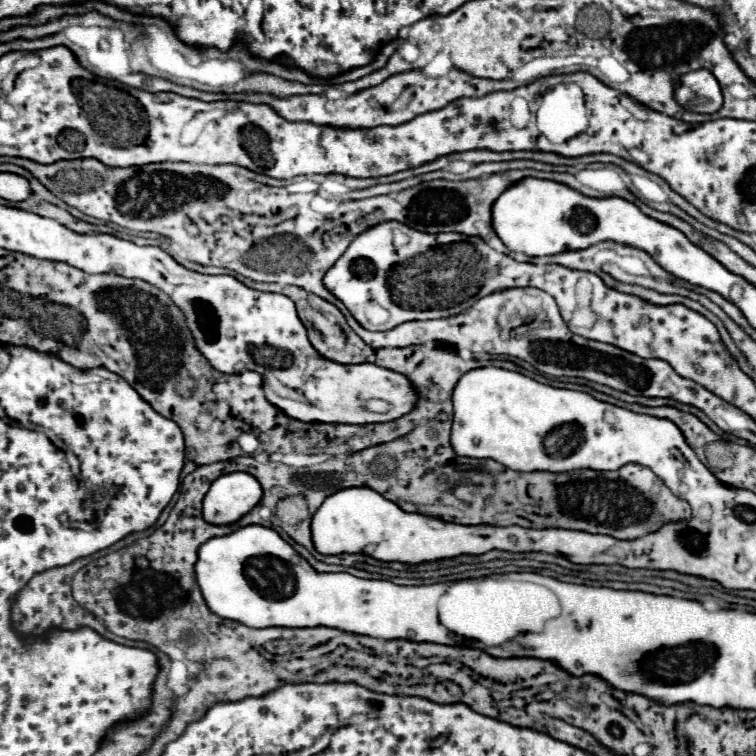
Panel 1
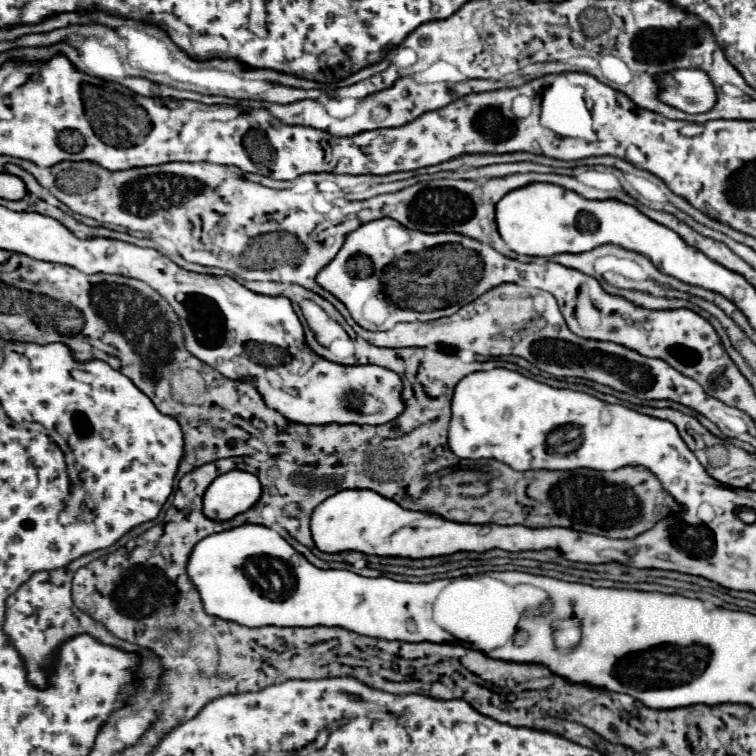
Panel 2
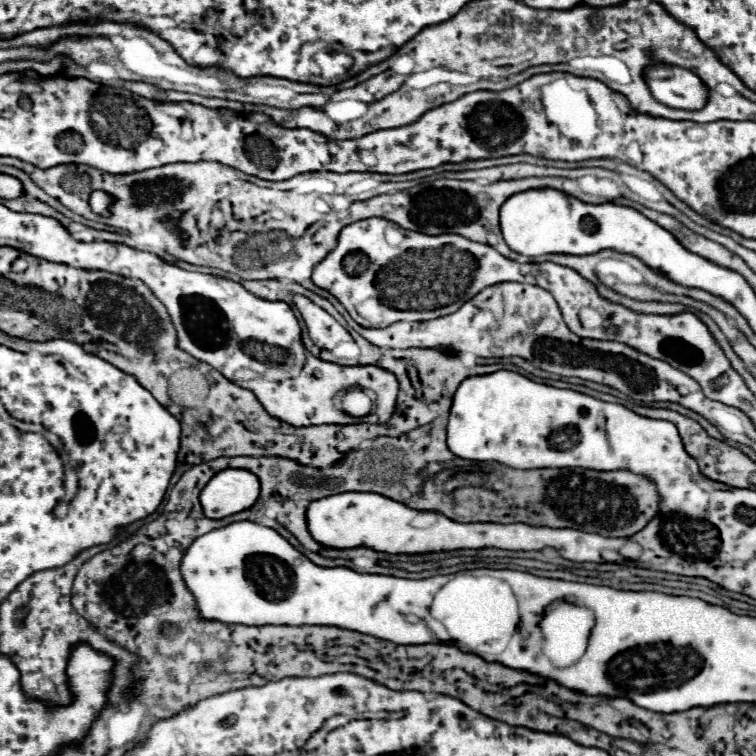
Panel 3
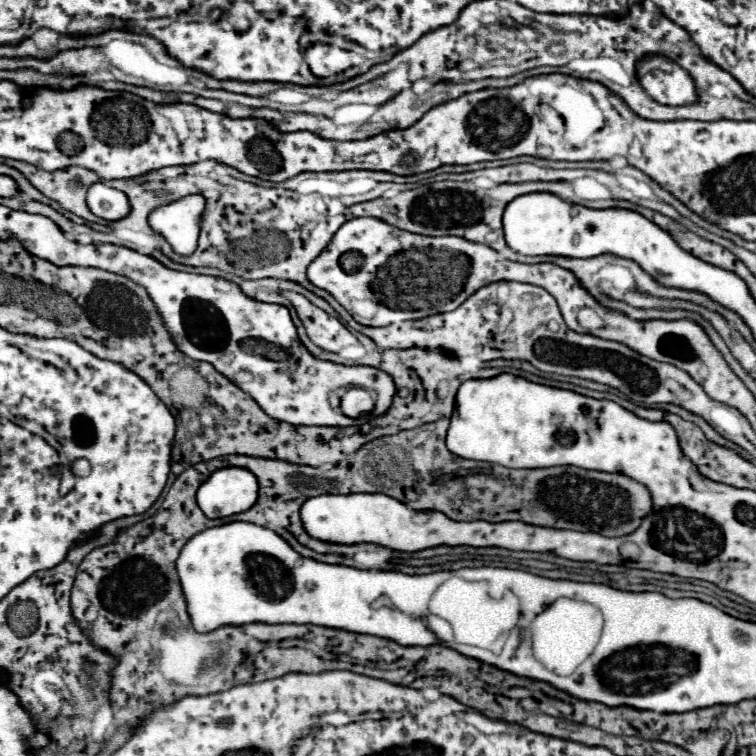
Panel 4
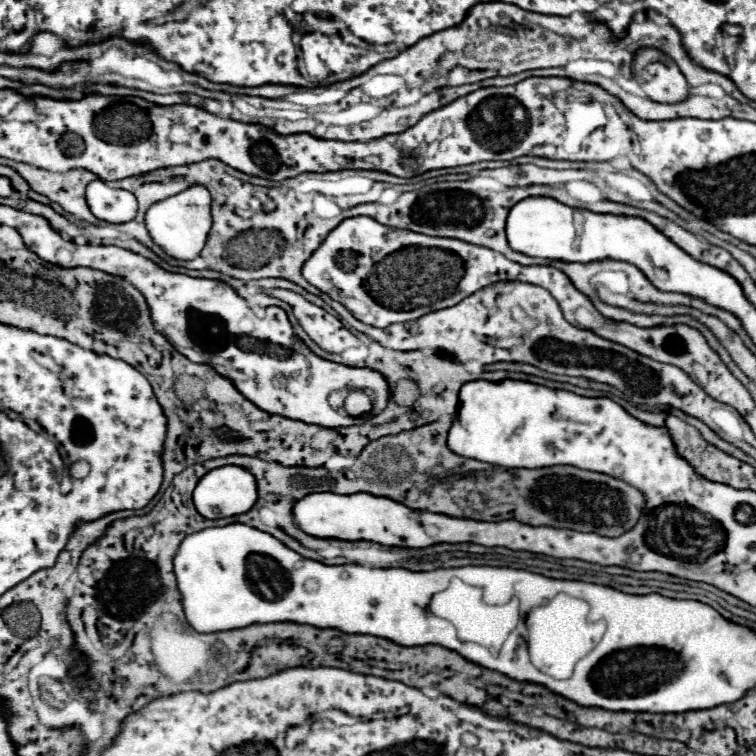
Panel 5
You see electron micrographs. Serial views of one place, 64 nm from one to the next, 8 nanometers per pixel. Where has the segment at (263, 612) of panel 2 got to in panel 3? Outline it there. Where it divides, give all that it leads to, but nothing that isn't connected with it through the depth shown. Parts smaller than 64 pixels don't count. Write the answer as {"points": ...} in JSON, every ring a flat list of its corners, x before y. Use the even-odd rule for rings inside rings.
{"points":[[234,522,196,538,180,570,206,620,246,626,326,624,394,644,450,642,444,626,430,616,432,598,446,584,446,576,406,580,360,574,350,568,322,568,292,548,276,530,256,522]]}

